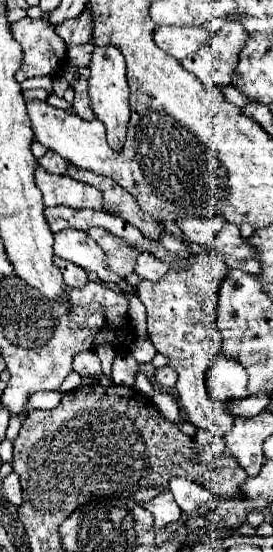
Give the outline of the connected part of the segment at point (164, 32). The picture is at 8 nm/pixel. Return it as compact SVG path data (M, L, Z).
M157 27L155 31L155 43L179 61L195 55L209 37L205 27Z

